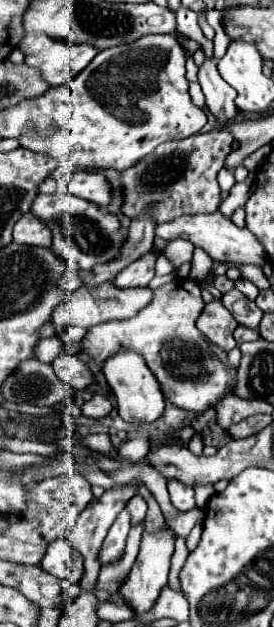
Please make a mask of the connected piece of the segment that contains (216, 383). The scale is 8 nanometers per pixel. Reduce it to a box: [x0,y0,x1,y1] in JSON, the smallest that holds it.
[61,279,235,411]

